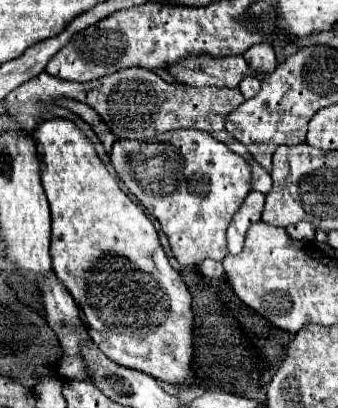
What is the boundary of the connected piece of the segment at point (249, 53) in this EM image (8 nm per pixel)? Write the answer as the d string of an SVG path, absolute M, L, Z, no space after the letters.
M258 43L258 45L252 45L250 49L246 49L242 53L242 57L258 71L262 73L270 73L274 71L276 67L276 55L274 55L274 47L272 43Z

